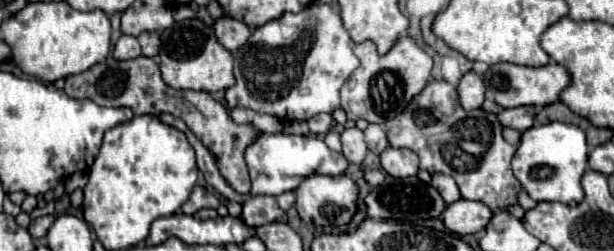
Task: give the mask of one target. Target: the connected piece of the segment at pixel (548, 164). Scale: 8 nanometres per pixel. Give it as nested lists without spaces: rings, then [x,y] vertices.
[[[568,123],[534,125],[522,133],[520,145],[512,157],[512,173],[520,181],[522,189],[534,201],[560,201],[566,205],[578,205],[584,199],[580,179],[588,165],[586,135],[580,127]]]

